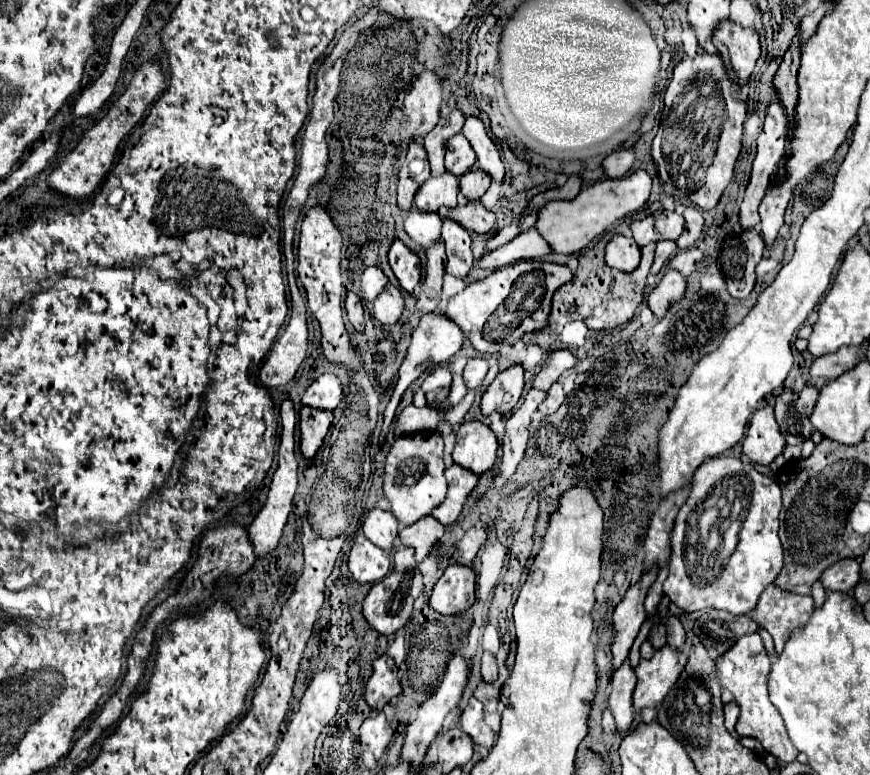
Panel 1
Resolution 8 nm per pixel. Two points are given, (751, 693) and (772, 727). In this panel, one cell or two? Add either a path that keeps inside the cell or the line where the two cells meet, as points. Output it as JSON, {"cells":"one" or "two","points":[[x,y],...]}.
{"cells":"one","points":[[766,715]]}

